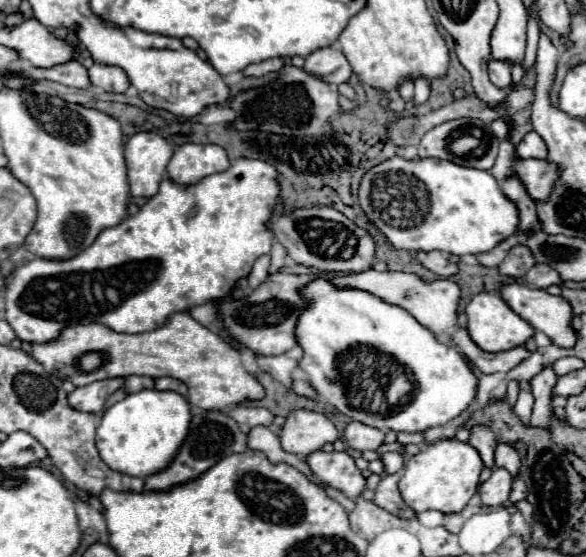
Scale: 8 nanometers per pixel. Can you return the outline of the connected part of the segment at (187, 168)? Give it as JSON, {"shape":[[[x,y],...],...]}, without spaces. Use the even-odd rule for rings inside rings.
{"shape":[[[183,143],[173,153],[167,165],[167,175],[175,183],[193,185],[207,175],[225,171],[227,167],[229,167],[227,153],[219,145]]]}

